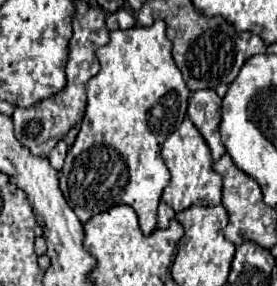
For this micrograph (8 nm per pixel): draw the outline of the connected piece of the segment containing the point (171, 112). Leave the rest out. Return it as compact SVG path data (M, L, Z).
M155 20L149 28L133 26L129 30L113 30L109 34L109 44L95 52L101 70L87 84L85 116L61 170L61 192L81 222L87 222L87 218L111 206L129 204L139 216L141 232L151 234L151 230L155 230L157 204L169 182L169 170L161 158L161 146L167 136L181 126L191 94L171 56L171 42L165 30L165 20Z

